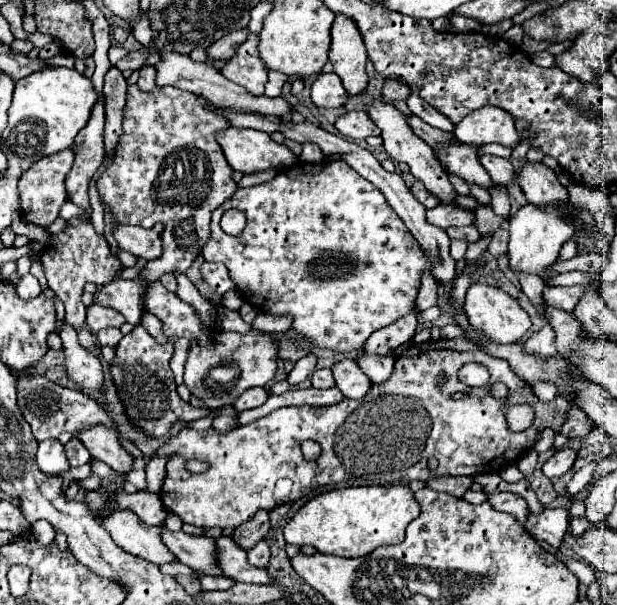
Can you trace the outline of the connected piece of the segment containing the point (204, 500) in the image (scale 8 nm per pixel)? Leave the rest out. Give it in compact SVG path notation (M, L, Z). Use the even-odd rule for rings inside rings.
M441 338L429 340L423 344L411 344L399 358L395 358L395 368L389 380L383 384L371 384L367 396L361 400L343 400L333 406L283 406L273 410L271 414L229 432L217 432L213 428L205 432L197 430L181 430L179 436L171 438L161 450L161 454L169 454L171 460L167 464L167 476L161 488L161 500L167 512L177 514L183 522L201 526L201 528L237 528L239 524L251 520L257 510L271 510L285 502L295 502L305 496L311 488L329 486L339 482L351 482L357 486L391 486L391 484L407 484L411 480L427 482L435 476L475 476L479 472L501 472L515 460L523 458L535 444L537 434L543 428L553 428L555 434L561 432L565 424L565 416L571 408L569 400L555 396L549 404L539 402L533 394L531 386L523 382L515 372L511 372L509 364L499 358L491 358L481 352L475 344L469 344L461 338ZM467 362L481 362L487 366L491 378L487 382L503 382L509 388L507 398L491 398L487 394L487 386L469 388L457 380L457 370ZM451 392L463 392L465 398L451 400ZM511 404L531 404L535 408L535 422L531 428L519 434L511 434L507 430L505 412ZM303 440L315 440L321 446L321 454L317 460L307 462L301 454ZM187 460L207 462L209 468L203 474L191 474L185 470ZM429 460L437 460L437 468L429 470Z

